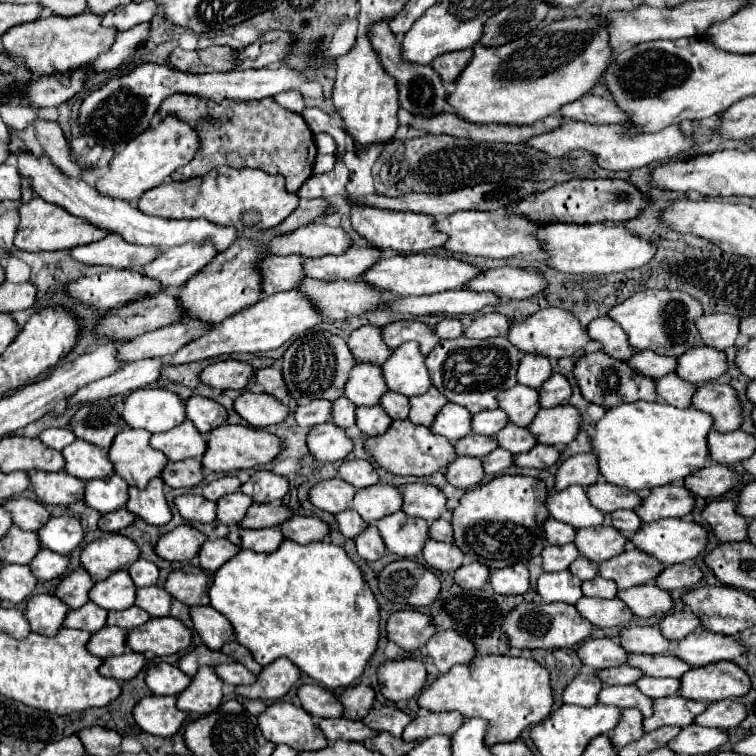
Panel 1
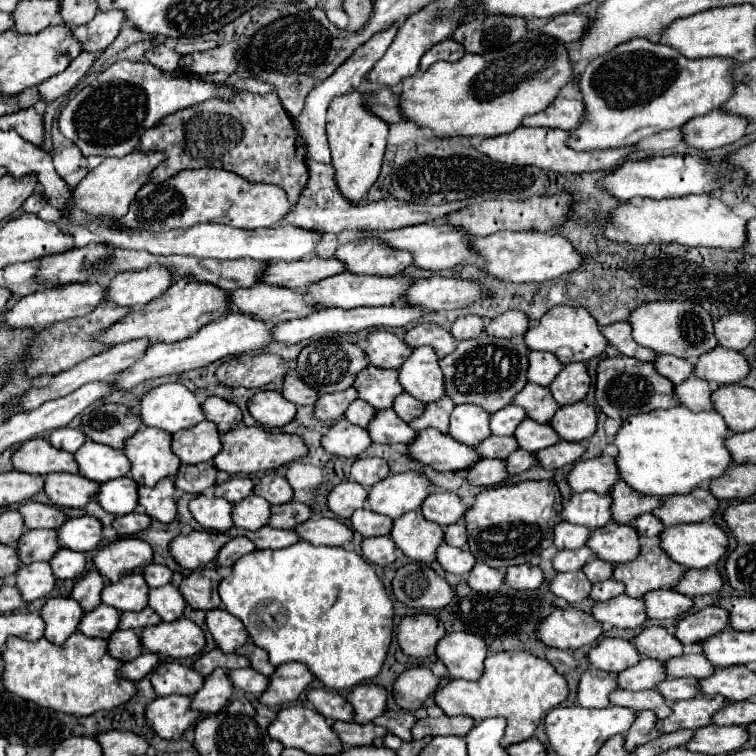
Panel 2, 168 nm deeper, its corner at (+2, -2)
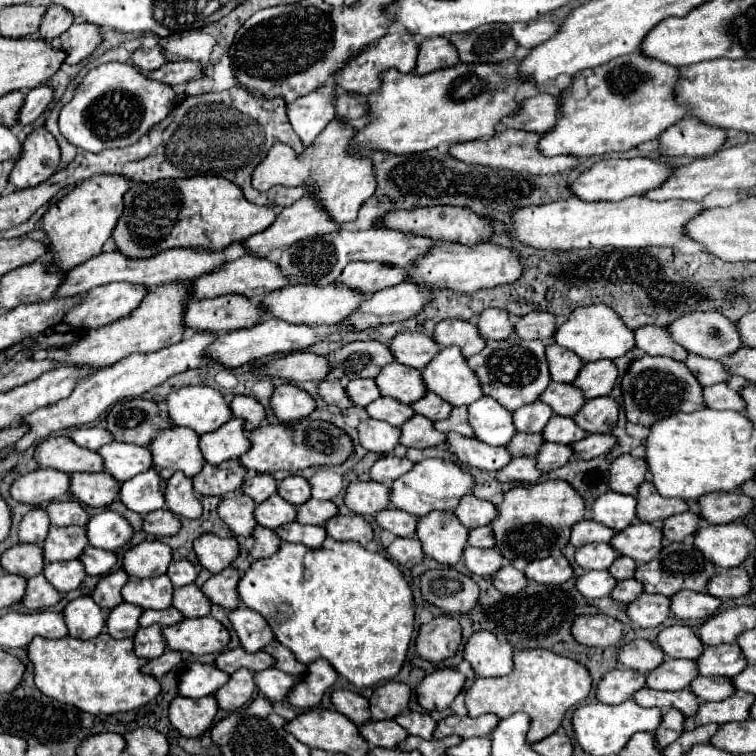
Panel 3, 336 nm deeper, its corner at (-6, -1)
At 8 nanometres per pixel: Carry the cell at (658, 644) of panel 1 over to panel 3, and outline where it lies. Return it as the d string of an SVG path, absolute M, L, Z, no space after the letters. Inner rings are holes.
M686 625L666 627L658 635L658 645L668 657L674 659L697 660L704 651L704 645L696 637L694 629L686 627Z

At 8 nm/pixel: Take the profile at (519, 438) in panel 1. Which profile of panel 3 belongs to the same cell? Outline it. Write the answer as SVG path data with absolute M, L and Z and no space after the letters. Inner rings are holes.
M554 415L554 419L550 419L550 423L548 423L546 431L542 431L542 435L546 441L570 445L570 443L584 439L588 433L578 423L574 423L574 419Z

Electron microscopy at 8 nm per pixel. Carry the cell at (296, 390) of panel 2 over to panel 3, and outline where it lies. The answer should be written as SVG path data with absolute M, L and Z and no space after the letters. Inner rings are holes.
M332 379L322 381L322 383L318 385L318 393L324 397L326 405L330 405L330 407L334 407L334 409L346 411L346 409L354 407L352 399L348 397L344 385L342 385L338 379L334 379L334 381L332 381Z

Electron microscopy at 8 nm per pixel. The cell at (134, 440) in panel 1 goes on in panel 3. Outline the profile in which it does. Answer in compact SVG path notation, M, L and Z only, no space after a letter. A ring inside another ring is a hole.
M172 427L170 431L160 431L154 443L150 443L154 455L154 469L162 479L170 479L176 471L184 471L194 477L204 467L204 457L198 447L200 435L186 427Z

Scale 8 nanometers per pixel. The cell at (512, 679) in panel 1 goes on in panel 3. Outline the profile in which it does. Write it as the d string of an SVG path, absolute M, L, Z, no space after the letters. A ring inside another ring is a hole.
M530 649L514 653L514 671L506 677L478 677L472 687L464 691L470 717L494 713L500 719L524 711L532 717L528 741L536 743L552 735L564 719L564 713L588 697L592 689L590 673L574 659L556 655L546 649Z

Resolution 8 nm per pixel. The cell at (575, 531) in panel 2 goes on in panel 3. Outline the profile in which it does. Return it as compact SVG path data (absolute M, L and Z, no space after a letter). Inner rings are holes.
M582 519L580 523L576 523L572 527L572 537L570 537L570 543L574 547L582 547L586 543L596 543L596 541L604 541L608 543L608 539L612 539L616 535L614 529L606 527L606 525L600 525L592 519Z

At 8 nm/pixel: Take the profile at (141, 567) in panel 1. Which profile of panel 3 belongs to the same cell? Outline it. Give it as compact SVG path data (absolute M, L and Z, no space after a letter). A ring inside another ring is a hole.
M180 559L180 561L174 561L174 563L170 565L168 575L170 575L174 587L182 587L182 585L194 583L194 579L198 577L198 571L196 571L196 567L194 567L190 561Z

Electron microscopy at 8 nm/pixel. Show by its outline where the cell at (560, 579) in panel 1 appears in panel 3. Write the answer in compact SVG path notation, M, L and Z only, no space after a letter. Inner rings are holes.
M586 571L582 577L576 579L578 591L588 599L608 597L616 587L616 583L618 581L608 571Z

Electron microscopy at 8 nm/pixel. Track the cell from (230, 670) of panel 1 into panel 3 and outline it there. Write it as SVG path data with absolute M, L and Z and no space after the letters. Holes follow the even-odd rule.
M270 667L270 669L256 673L256 685L258 685L260 693L264 697L268 697L270 701L286 701L288 693L296 685L296 681L298 681L298 677L284 673L276 667Z

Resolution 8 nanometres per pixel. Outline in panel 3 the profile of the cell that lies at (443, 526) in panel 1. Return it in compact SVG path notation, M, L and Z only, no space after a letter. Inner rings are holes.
M486 525L486 527L472 529L472 531L470 531L468 545L474 545L474 547L494 547L494 545L496 545L496 539L494 539L492 527Z

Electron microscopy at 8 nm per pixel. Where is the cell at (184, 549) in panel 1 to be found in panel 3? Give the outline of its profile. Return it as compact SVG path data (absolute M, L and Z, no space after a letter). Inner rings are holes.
M204 533L194 541L194 551L202 567L206 567L210 573L220 573L222 569L232 565L232 561L240 553L240 547L236 539L224 539L214 533Z

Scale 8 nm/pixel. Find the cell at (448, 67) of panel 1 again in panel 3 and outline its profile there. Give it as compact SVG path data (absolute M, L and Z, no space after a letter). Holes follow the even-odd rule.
M424 39L418 45L416 57L416 73L426 75L438 69L454 67L458 63L458 55L454 55L454 47L450 47L448 39Z

